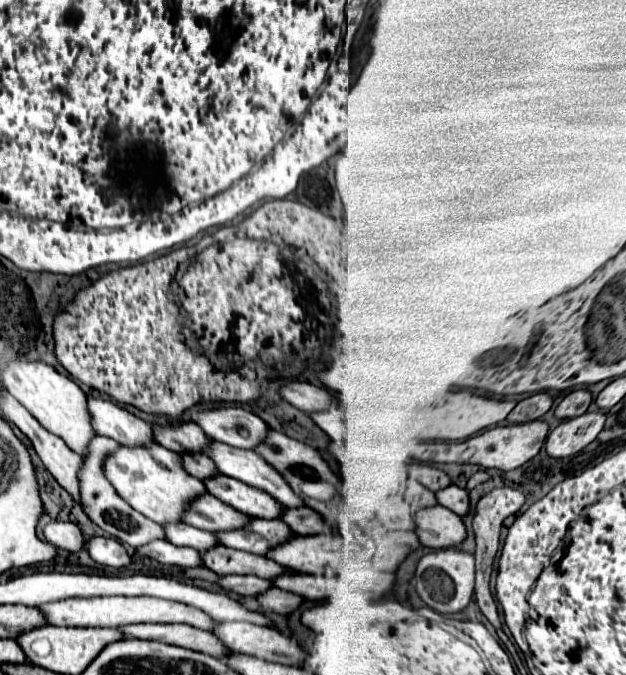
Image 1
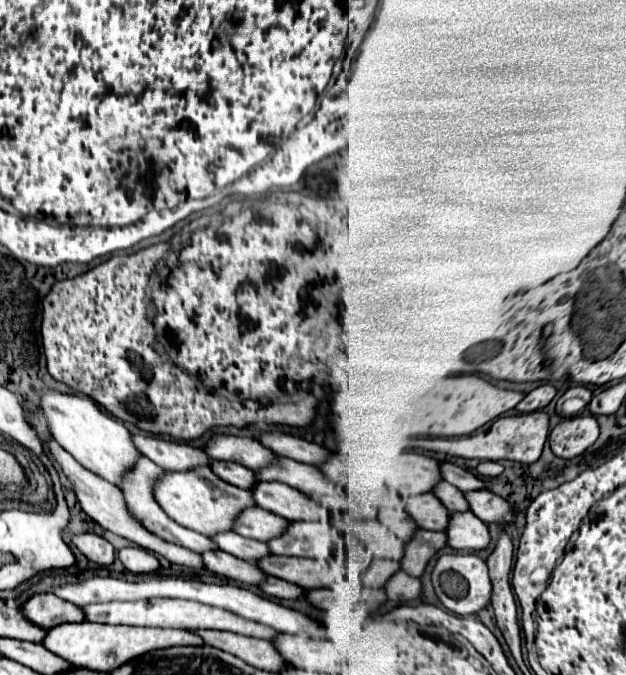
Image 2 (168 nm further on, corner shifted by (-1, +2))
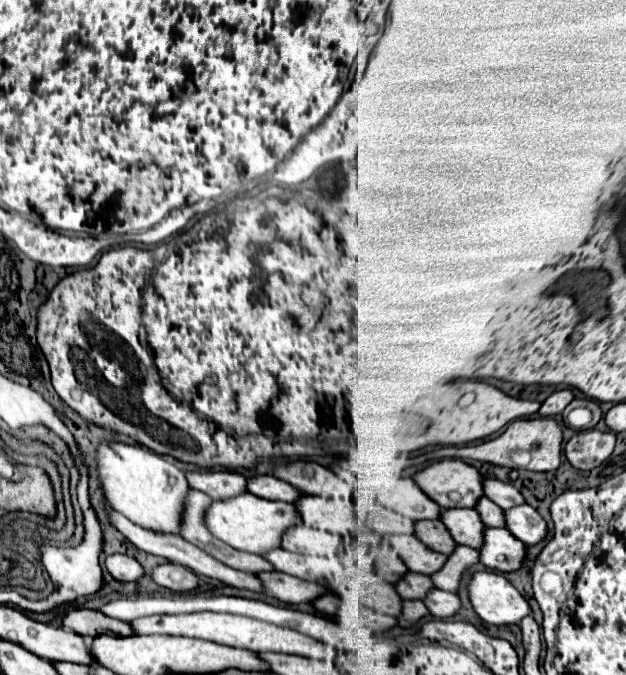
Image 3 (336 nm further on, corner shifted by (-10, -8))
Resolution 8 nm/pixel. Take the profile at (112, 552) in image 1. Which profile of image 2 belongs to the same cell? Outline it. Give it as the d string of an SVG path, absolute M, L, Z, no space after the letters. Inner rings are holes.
M129 546L123 550L117 550L117 558L123 562L123 566L129 572L135 572L135 574L151 574L161 568L157 556L139 546Z

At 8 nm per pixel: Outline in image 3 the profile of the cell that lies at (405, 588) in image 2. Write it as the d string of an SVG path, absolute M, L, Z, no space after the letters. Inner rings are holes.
M432 588L422 598L422 602L424 602L424 606L428 608L428 612L434 618L448 618L448 616L452 616L460 608L460 600L458 600L456 594L444 592L444 590L436 590L436 588Z

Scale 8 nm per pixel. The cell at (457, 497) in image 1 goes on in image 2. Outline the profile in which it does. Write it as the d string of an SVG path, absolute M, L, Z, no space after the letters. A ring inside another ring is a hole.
M489 490L467 492L465 496L467 496L469 504L471 504L471 512L477 518L481 518L483 522L487 522L487 524L489 522L495 522L495 524L513 524L515 518L517 518L513 506L505 498L489 492Z

